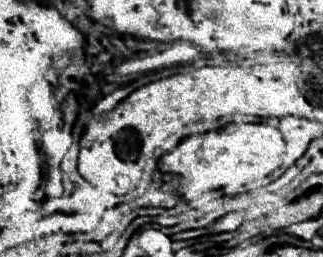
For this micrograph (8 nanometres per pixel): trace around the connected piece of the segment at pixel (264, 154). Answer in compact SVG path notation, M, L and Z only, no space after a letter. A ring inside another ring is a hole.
M236 124L232 130L212 130L180 142L162 158L162 190L164 196L174 196L184 202L196 200L210 190L224 190L226 186L246 186L256 178L266 178L284 164L286 142L282 134L270 124ZM194 168L194 170L190 170ZM170 188L170 190L168 190Z

